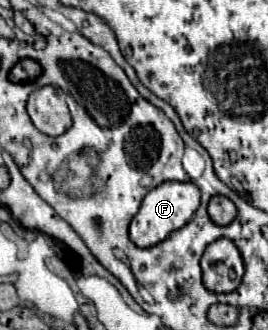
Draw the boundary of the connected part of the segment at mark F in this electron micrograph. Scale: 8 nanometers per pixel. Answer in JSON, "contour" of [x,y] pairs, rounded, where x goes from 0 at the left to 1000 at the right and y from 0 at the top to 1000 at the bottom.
{"contour":[[[616,548],[541,591],[519,645],[496,658],[496,670],[481,682],[481,724],[526,755],[556,755],[556,748],[616,730],[646,700],[675,694],[720,658],[735,627],[743,627],[743,573],[720,555]]]}

